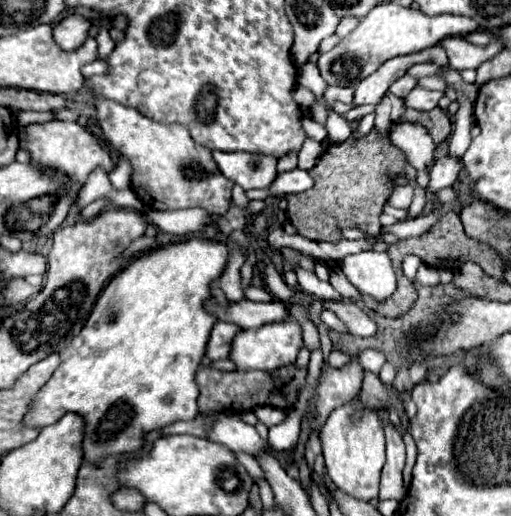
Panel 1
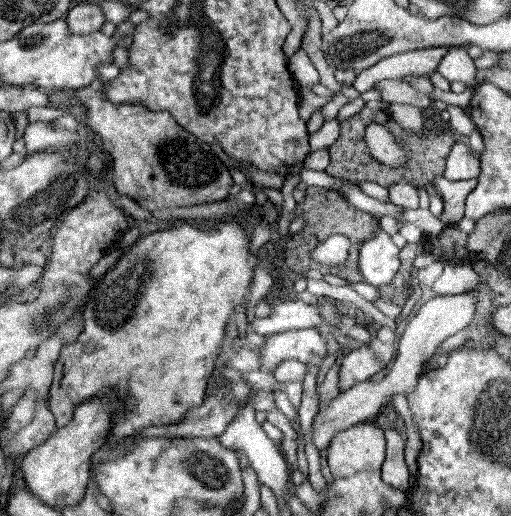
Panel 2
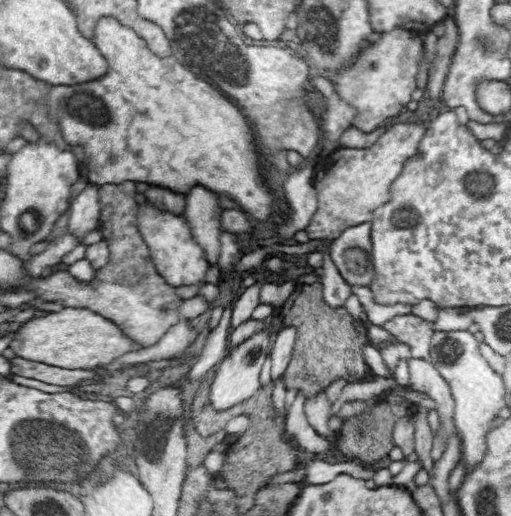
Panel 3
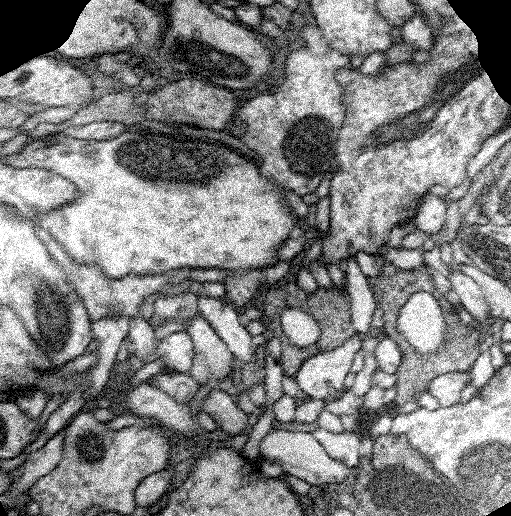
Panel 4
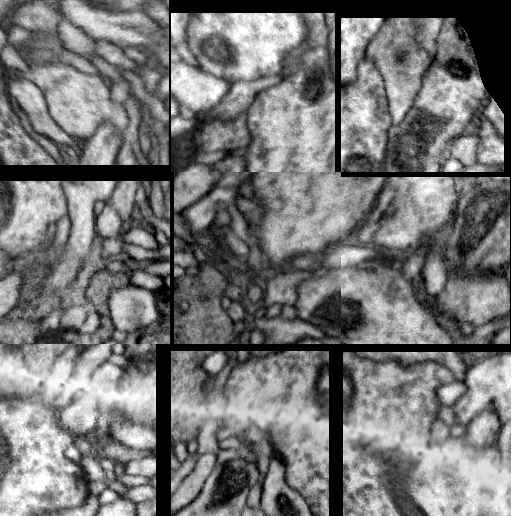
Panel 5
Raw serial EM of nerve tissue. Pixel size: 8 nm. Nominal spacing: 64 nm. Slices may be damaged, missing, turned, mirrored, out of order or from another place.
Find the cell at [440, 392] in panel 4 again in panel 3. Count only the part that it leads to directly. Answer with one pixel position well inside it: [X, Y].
[294, 423]

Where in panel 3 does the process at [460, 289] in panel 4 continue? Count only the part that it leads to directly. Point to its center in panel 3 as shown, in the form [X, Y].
[402, 436]

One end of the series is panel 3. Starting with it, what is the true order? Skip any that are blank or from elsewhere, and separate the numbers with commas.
3, 1, 5, 2, 4

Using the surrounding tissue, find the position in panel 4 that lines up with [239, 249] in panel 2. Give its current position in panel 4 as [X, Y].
[258, 234]

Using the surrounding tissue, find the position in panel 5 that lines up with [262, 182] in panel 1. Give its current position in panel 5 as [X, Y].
[268, 330]

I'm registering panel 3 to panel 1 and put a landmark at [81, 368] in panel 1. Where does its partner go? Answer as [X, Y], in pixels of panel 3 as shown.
[155, 77]

